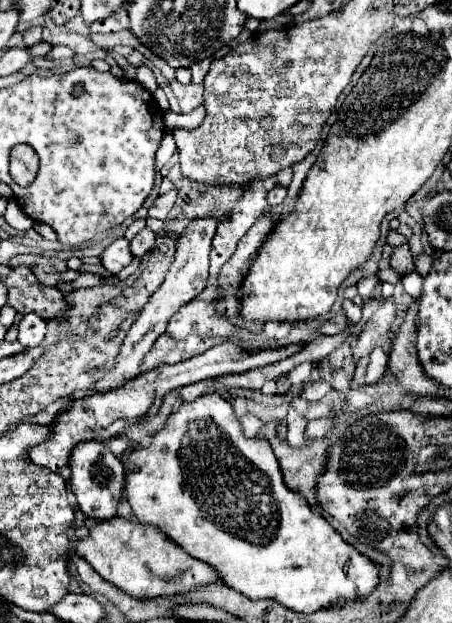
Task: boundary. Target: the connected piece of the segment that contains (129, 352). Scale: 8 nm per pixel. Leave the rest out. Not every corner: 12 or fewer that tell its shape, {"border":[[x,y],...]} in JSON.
{"border":[[214,218],[190,222],[166,280],[142,308],[118,366],[92,392],[122,386],[208,280]]}

